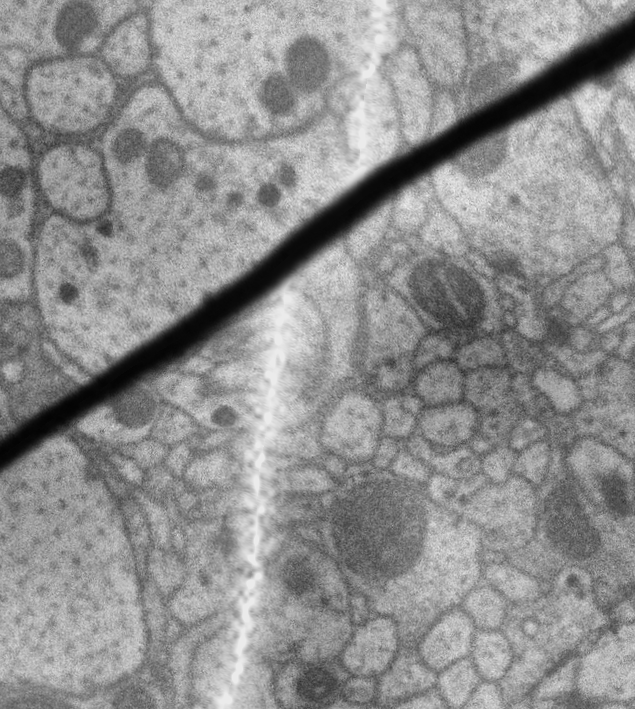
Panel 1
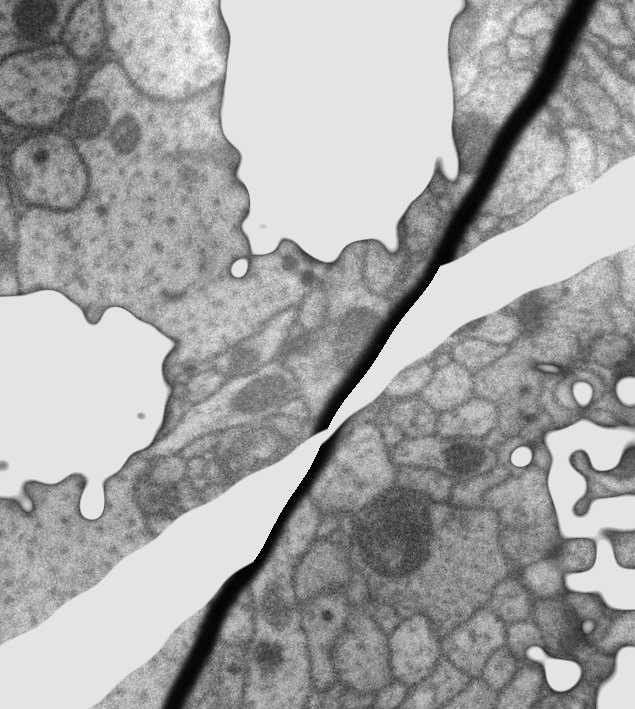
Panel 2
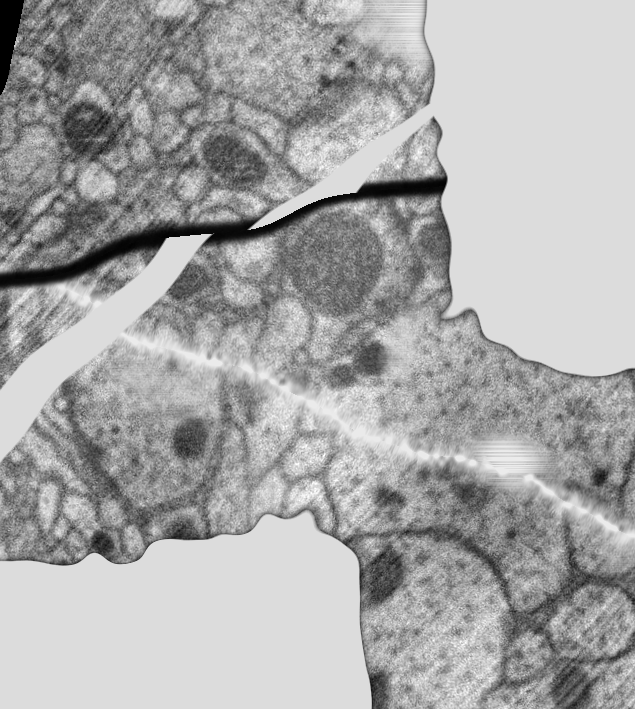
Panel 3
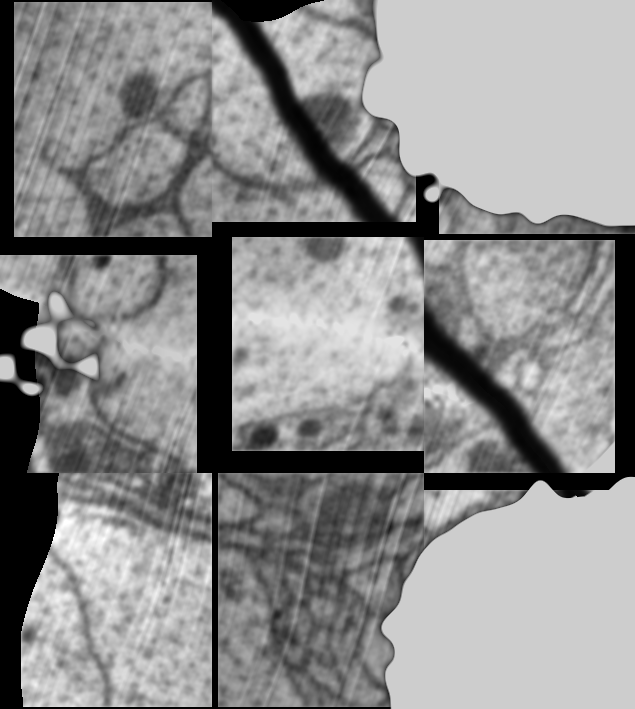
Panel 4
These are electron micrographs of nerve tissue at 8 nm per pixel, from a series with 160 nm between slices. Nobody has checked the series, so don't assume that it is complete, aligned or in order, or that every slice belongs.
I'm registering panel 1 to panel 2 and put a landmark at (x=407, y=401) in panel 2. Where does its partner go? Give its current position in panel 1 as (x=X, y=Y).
(x=412, y=399)

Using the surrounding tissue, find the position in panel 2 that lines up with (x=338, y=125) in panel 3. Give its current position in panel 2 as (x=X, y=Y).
(x=376, y=527)

